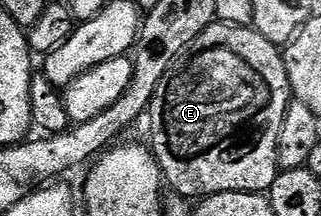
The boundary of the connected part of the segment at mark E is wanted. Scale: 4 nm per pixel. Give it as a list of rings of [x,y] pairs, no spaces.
[[[215,20],[207,30],[200,32],[200,36],[196,36],[196,40],[192,40],[192,44],[188,44],[184,48],[184,52],[180,52],[180,56],[176,56],[176,60],[168,68],[168,72],[164,72],[164,80],[160,80],[160,84],[156,84],[156,92],[150,101],[148,111],[150,141],[148,141],[148,146],[158,162],[165,185],[171,186],[178,193],[175,195],[186,200],[191,200],[190,198],[201,200],[212,194],[261,194],[269,191],[271,184],[280,172],[278,168],[280,124],[284,124],[284,112],[290,101],[292,101],[292,91],[283,51],[279,47],[273,46],[268,40],[264,40],[264,36],[260,36],[260,32],[256,29],[249,26],[233,26],[227,22]]]

